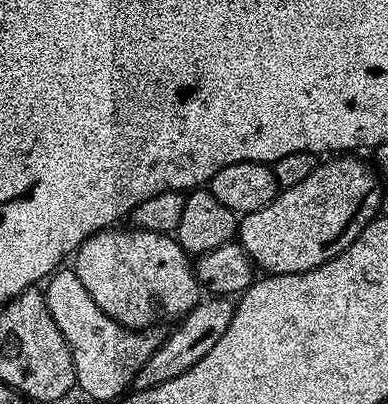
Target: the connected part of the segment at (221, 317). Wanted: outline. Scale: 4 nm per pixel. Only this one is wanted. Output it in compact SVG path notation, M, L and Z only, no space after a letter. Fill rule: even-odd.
M212 296L210 299L200 300L198 305L183 314L181 320L176 324L180 325L168 337L164 336L160 340L153 355L141 367L141 371L137 371L133 382L134 388L161 387L161 383L169 383L169 379L177 379L177 375L189 371L189 367L193 367L193 363L200 361L217 344L217 339L225 335L233 319L234 310L235 301L225 297Z

